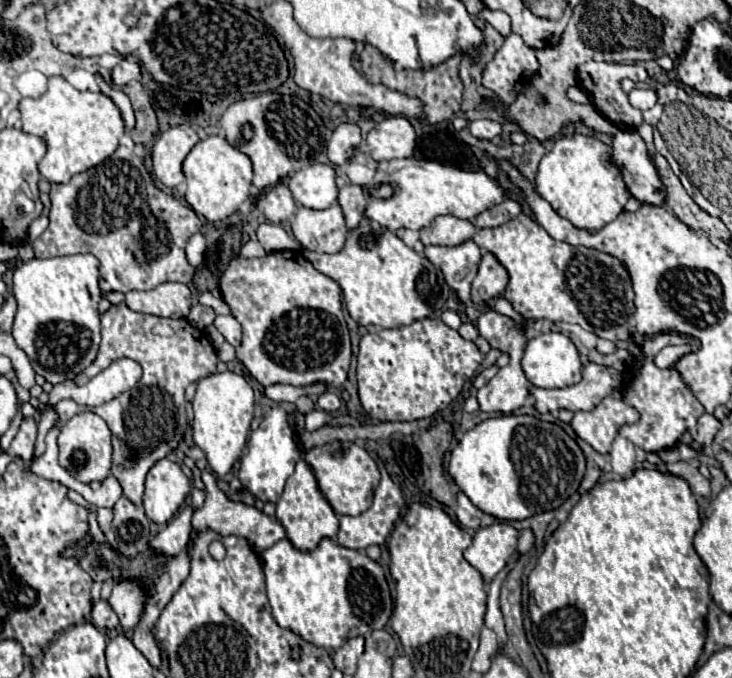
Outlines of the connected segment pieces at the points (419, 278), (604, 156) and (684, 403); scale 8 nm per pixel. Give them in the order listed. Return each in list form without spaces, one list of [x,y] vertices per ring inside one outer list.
[[[364,222],[350,230],[344,248],[336,254],[304,252],[304,256],[318,272],[340,284],[352,320],[362,326],[396,328],[412,324],[436,314],[448,298],[442,272],[408,248],[394,232],[374,222]]]
[[[582,134],[564,135],[556,140],[554,148],[540,160],[538,174],[536,174],[536,192],[566,220],[570,220],[576,228],[586,230],[590,234],[600,232],[608,222],[612,222],[622,210],[630,194],[626,194],[626,186],[622,182],[622,176],[614,166],[610,166],[610,148],[596,140]]]
[[[660,332],[652,338],[646,338],[642,342],[642,346],[638,348],[642,362],[632,370],[632,380],[626,386],[624,392],[624,402],[630,404],[632,408],[638,410],[640,420],[636,424],[624,424],[620,428],[620,434],[630,440],[634,446],[646,450],[646,452],[660,452],[666,448],[672,448],[680,436],[684,434],[684,430],[694,428],[696,420],[704,414],[704,406],[694,398],[694,394],[690,394],[688,386],[682,382],[680,374],[674,368],[668,370],[660,370],[654,366],[654,356],[670,344],[688,344],[692,346],[696,340],[678,332]]]

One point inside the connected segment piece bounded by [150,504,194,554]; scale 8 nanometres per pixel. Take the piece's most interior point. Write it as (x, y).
(173, 537)

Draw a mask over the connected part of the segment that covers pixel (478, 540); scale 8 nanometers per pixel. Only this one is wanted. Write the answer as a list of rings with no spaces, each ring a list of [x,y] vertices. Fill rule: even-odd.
[[[506,522],[480,528],[472,544],[464,550],[464,558],[482,574],[490,584],[494,576],[506,566],[518,546],[518,530]]]

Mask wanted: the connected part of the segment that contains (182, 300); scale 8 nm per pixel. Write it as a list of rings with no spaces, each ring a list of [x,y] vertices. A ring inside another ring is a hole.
[[[164,282],[148,292],[126,294],[126,306],[134,312],[166,318],[186,318],[186,314],[190,312],[190,302],[190,288],[176,282]]]

